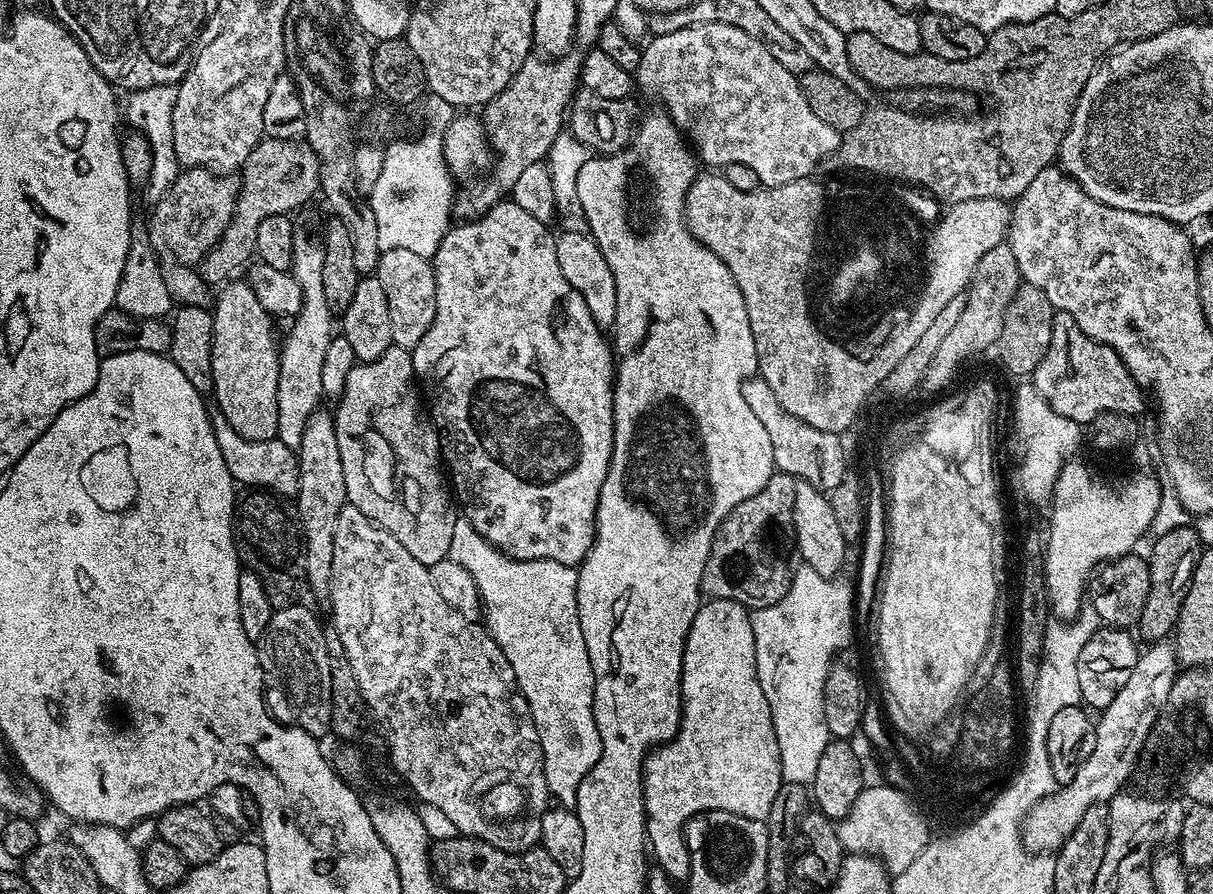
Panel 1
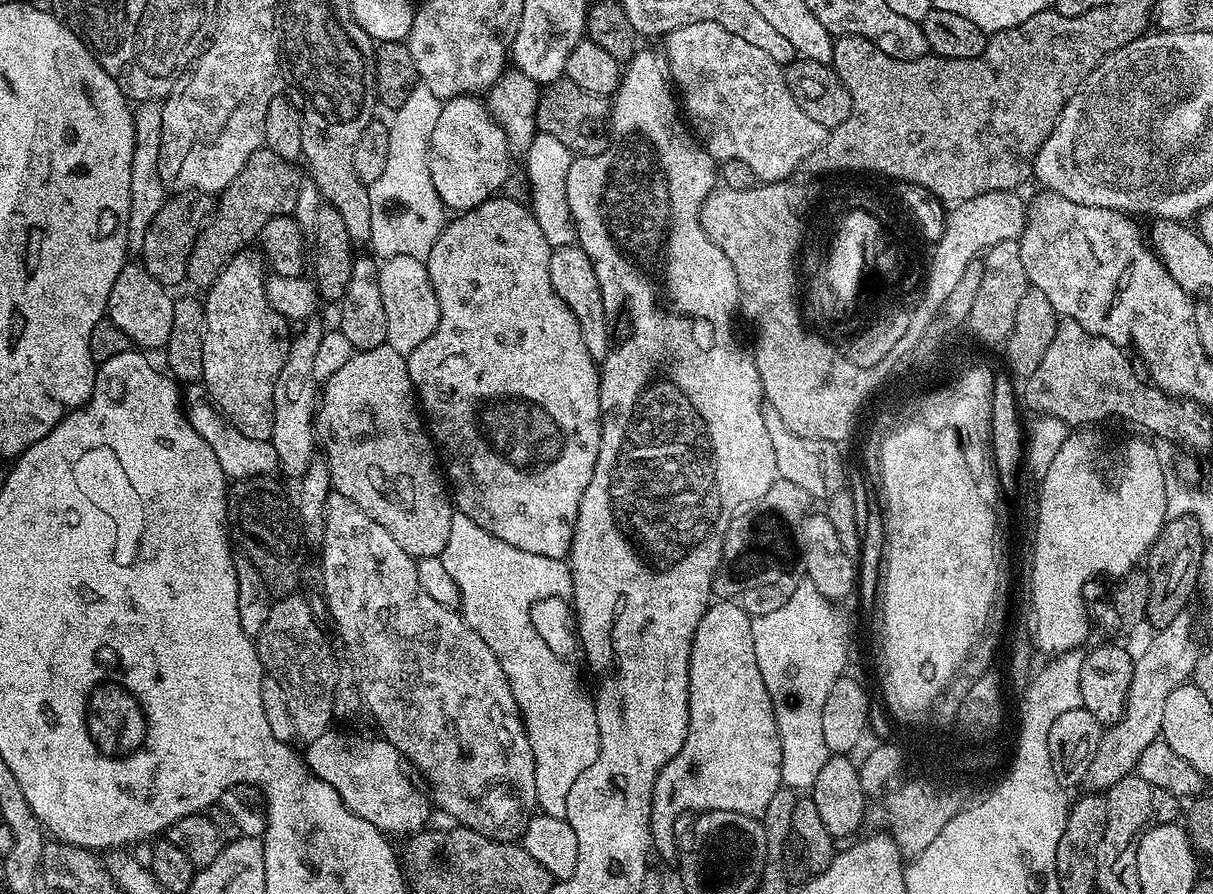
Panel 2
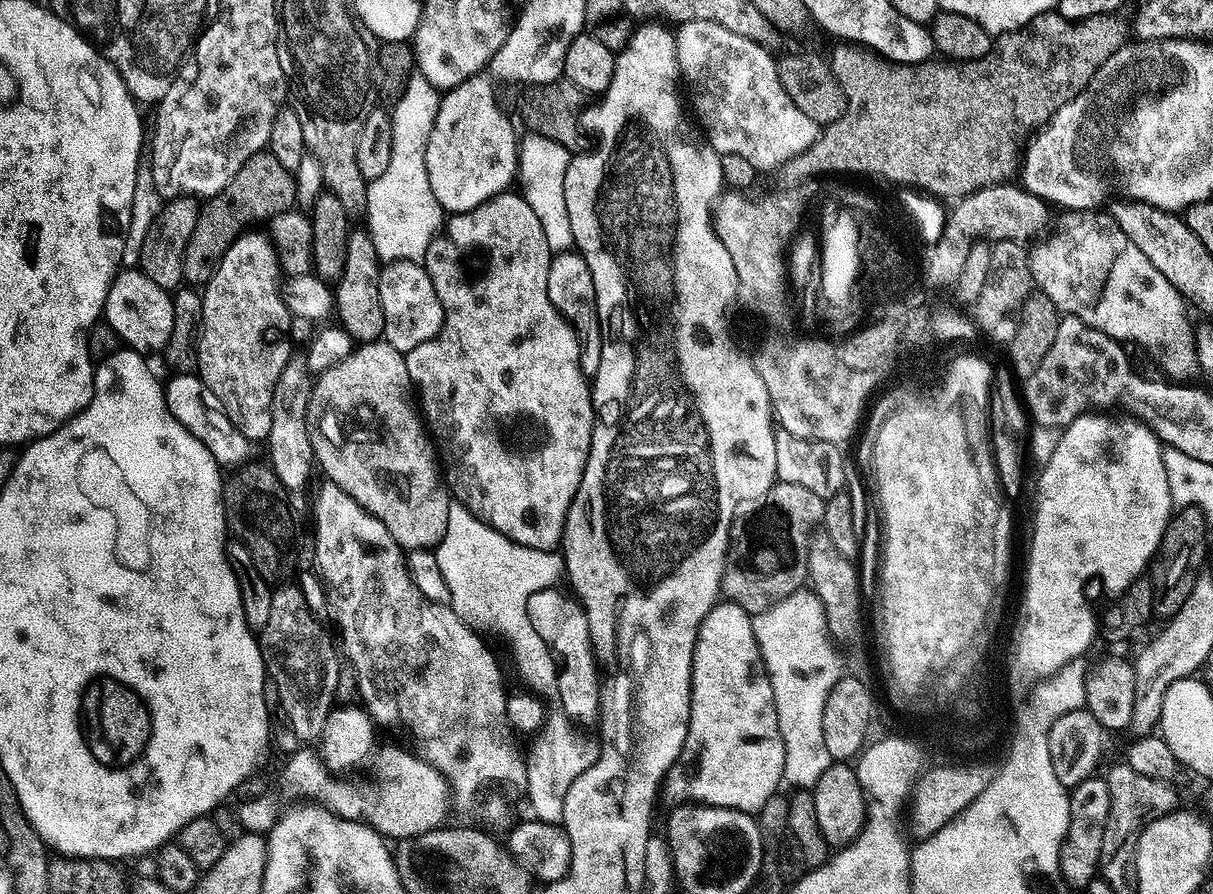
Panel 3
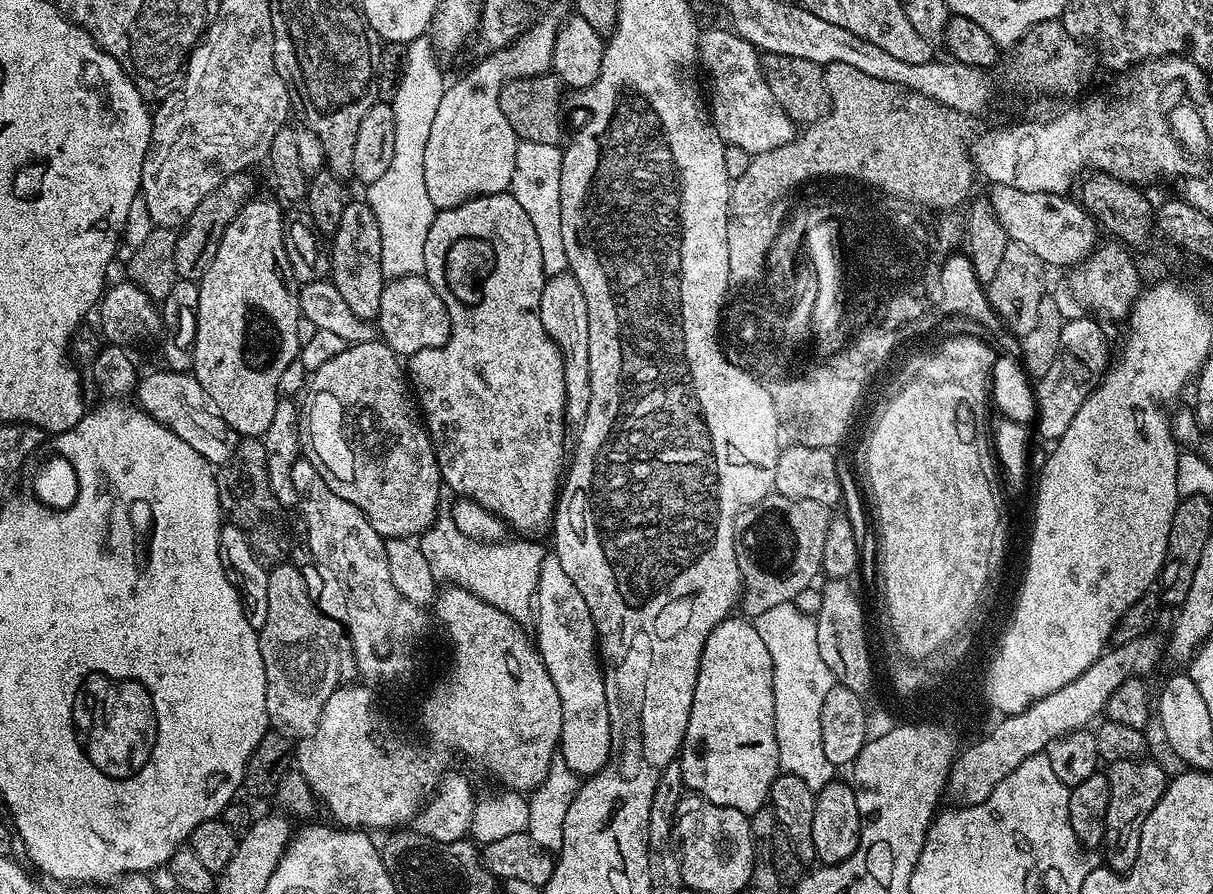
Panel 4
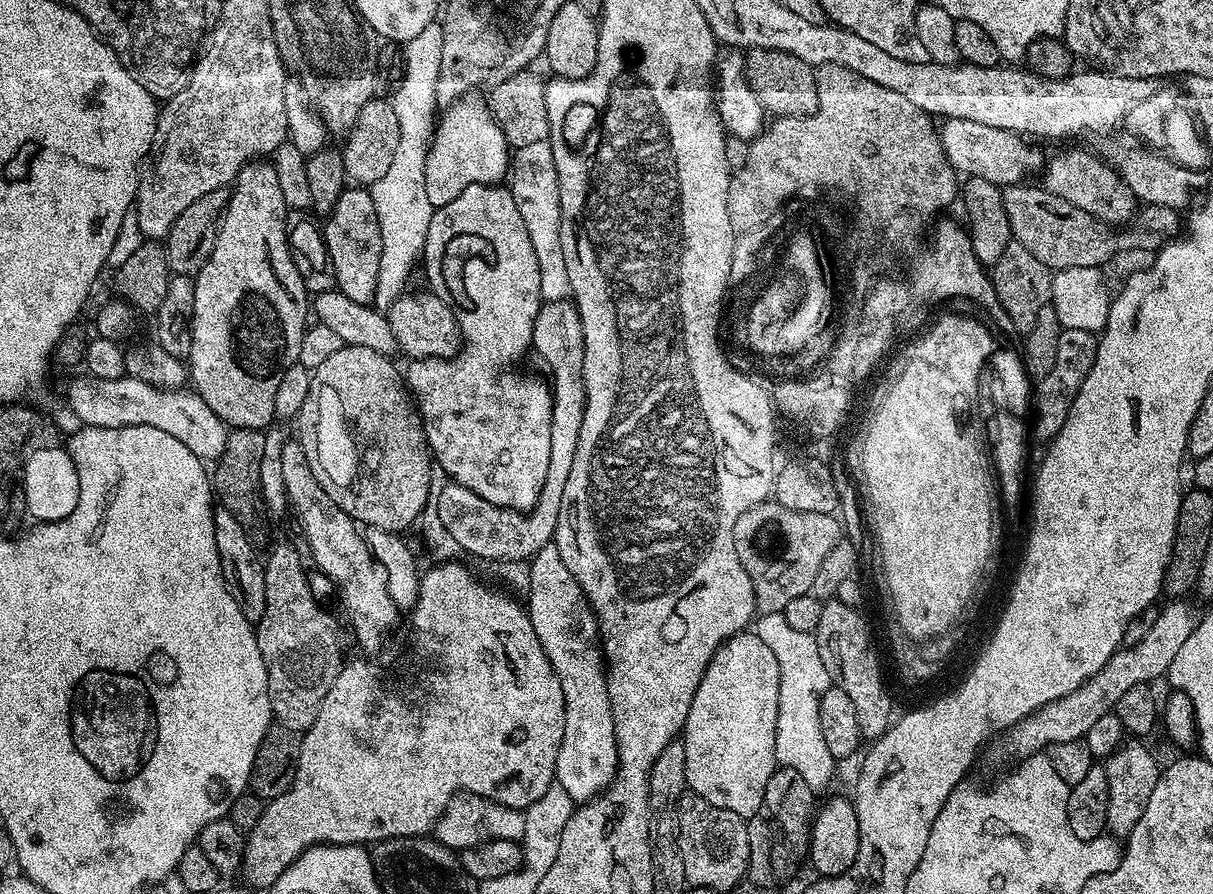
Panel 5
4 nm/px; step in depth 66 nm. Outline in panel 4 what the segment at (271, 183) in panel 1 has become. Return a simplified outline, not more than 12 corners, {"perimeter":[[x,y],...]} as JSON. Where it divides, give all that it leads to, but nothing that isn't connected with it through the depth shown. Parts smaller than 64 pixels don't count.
{"perimeter":[[245,170],[194,206],[176,238],[179,279],[198,282],[257,195]]}

